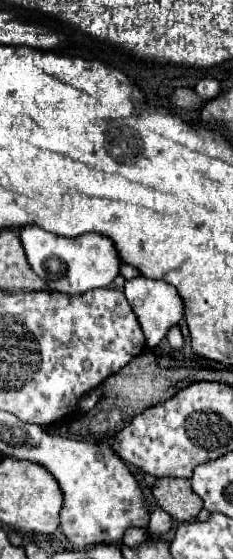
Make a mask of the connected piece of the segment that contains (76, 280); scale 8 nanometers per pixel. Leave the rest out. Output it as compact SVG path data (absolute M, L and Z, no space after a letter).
M27 226L21 230L21 242L27 254L27 262L33 272L43 278L49 290L57 290L69 296L83 294L95 288L107 288L119 276L121 258L119 252L107 236L99 234L81 234L77 238L57 236L53 232L41 230L39 226Z

